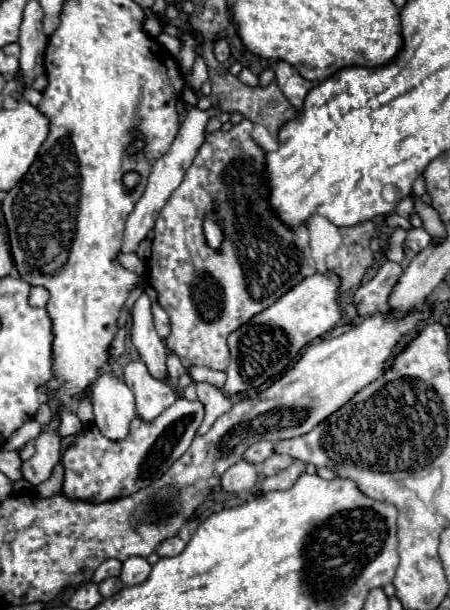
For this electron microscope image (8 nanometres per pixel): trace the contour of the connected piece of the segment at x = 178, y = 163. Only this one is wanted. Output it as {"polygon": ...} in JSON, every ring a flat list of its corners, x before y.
{"polygon":[[192,106,192,108,190,108,190,112,188,112,186,120,182,122,180,132,178,132,178,136,176,136,174,144,170,146,170,150,168,150,168,152,166,152,160,160,156,160,156,162,154,162,152,172,150,172,150,176,148,176,146,192,144,192,144,196,138,200,138,204,136,204,134,212,128,216,126,230,124,230,124,244,122,244,122,252,136,252,138,244,140,244,140,242,148,236,148,232,154,228,154,222,156,222,156,218,158,218,160,210,162,210,162,208,164,208,164,204,168,202,170,194,172,194,172,192,180,186,180,182,182,182,182,178,184,178,186,168,192,164,192,160,194,160,194,156,196,156,198,148,202,146,202,142,204,142,204,138,206,138,206,122,208,122,208,118,210,118,210,116,214,116,214,114,216,114,216,110,214,110,214,108,210,108,210,110,206,110,206,112,204,112,204,110,198,110,196,106]]}

